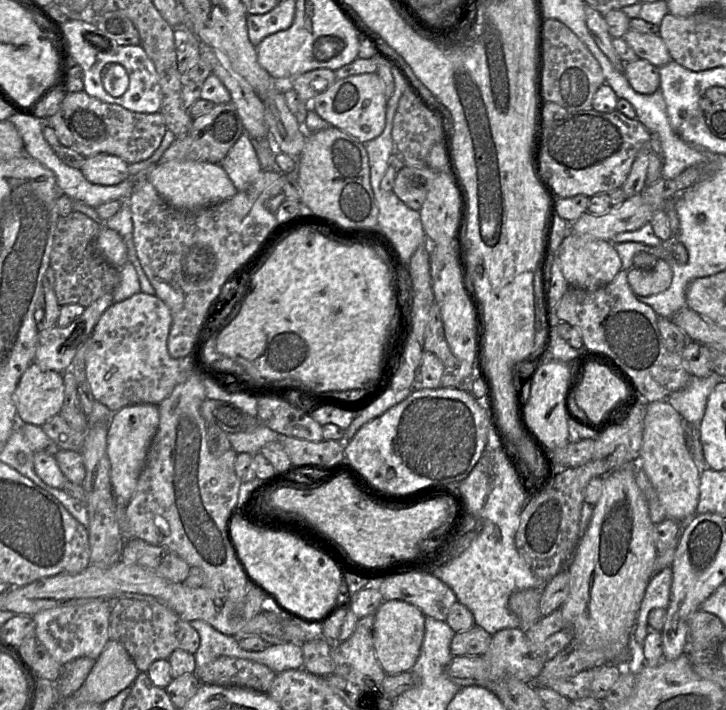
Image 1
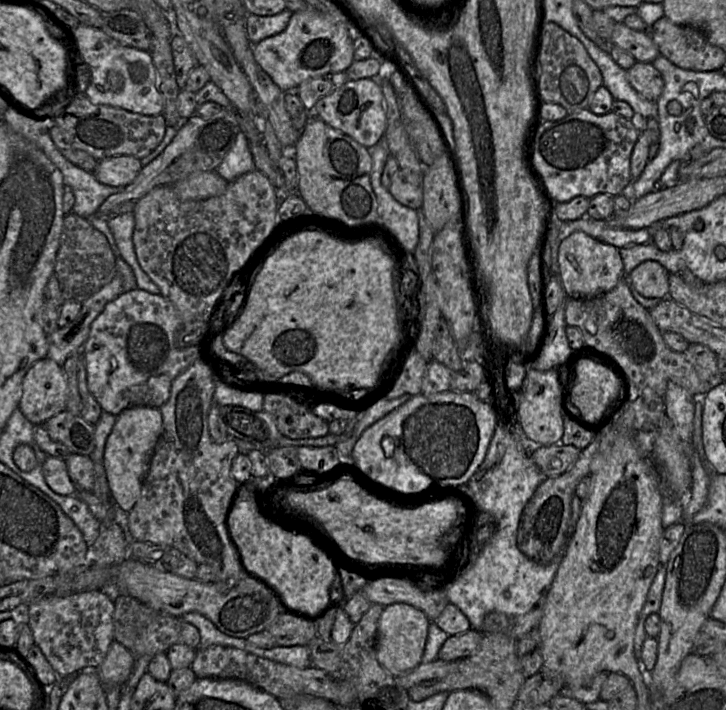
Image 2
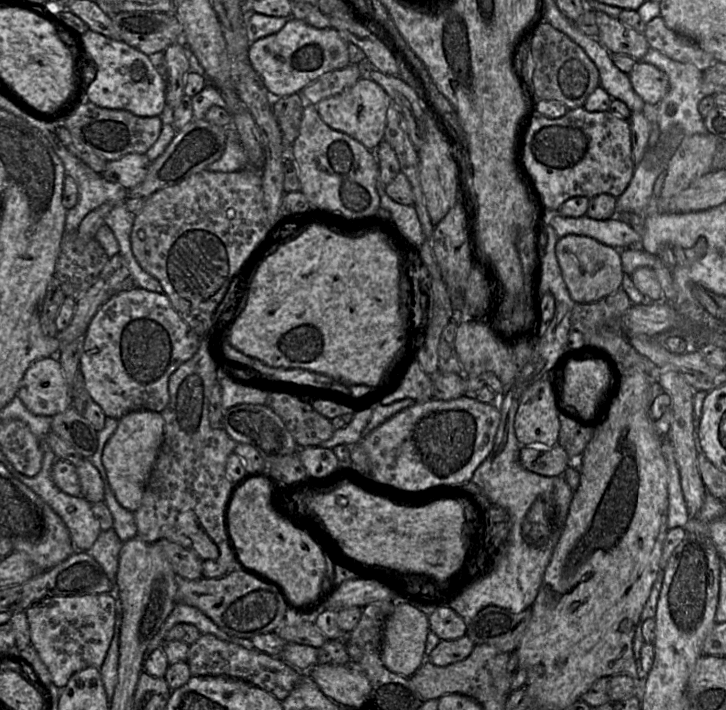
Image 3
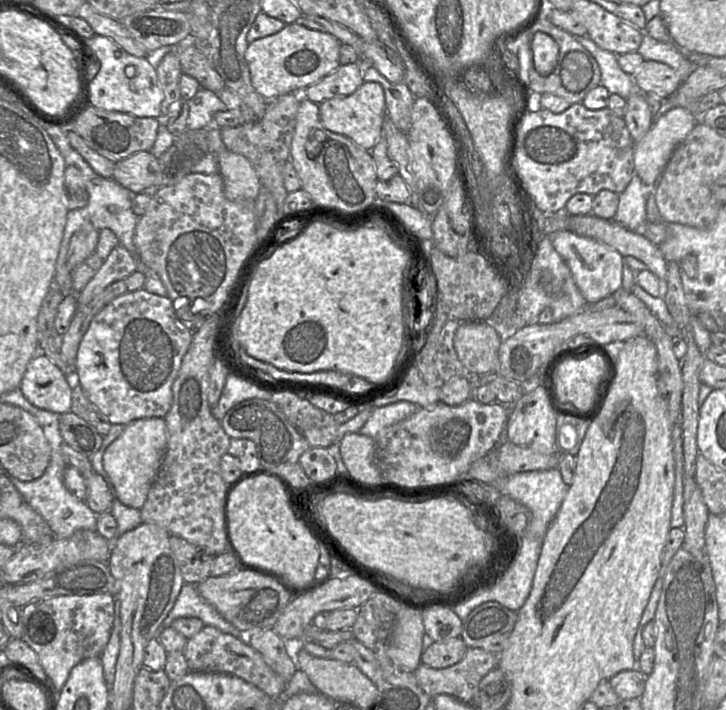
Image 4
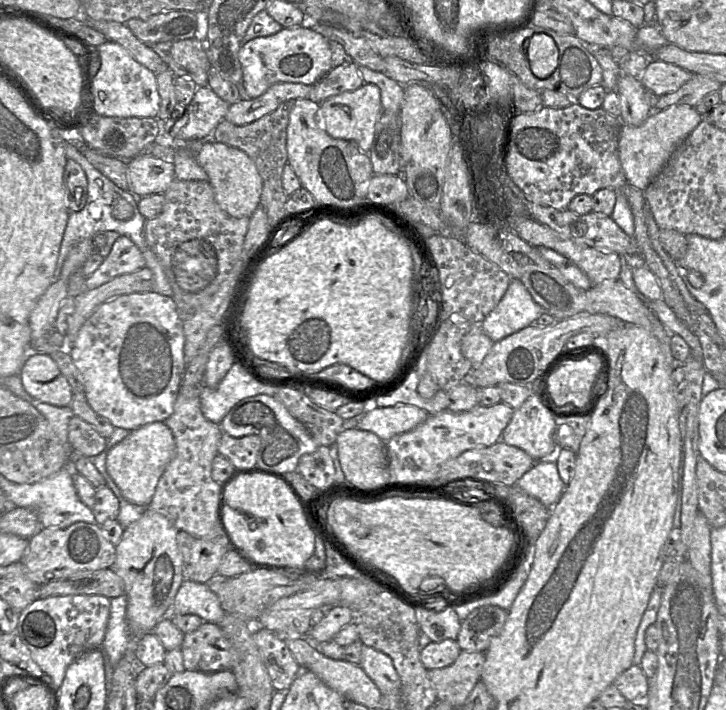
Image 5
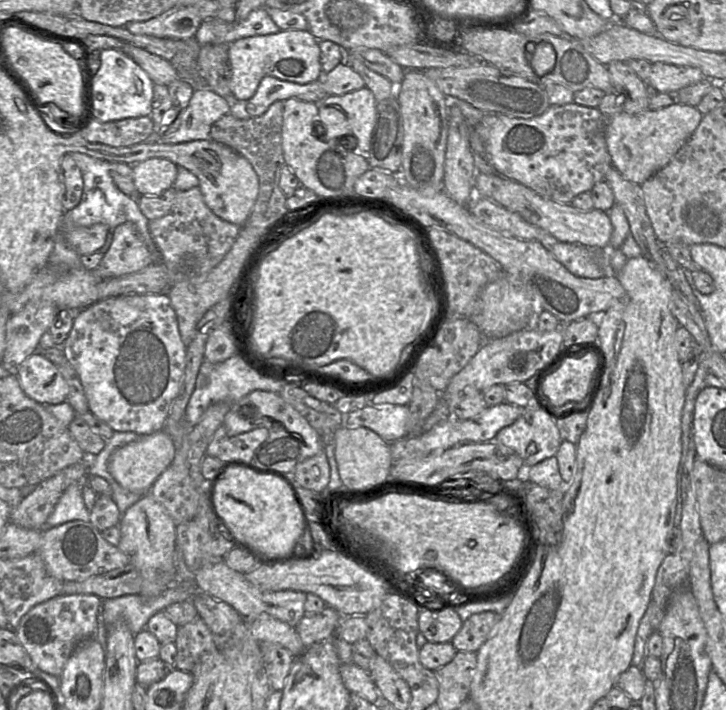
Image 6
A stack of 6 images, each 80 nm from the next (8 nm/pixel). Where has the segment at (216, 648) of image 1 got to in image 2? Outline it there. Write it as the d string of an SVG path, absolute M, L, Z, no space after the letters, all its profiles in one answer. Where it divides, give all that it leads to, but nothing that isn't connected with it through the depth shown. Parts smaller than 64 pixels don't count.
M197 612L185 613L180 617L183 621L195 626L200 633L199 649L212 645L233 647L245 651L245 647L255 648L247 639L236 638L221 632L208 618Z

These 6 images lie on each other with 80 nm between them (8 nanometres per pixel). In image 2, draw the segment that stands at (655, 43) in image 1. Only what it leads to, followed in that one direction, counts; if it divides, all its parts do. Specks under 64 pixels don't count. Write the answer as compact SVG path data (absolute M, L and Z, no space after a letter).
M621 22L615 24L609 43L629 52L637 62L652 63L660 55L651 35L630 29Z

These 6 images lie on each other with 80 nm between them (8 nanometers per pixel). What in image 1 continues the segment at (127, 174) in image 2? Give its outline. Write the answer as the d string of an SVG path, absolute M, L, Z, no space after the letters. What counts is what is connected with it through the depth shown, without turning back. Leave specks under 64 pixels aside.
M99 153L86 157L80 170L91 183L116 185L131 178L128 167L129 164L118 156Z

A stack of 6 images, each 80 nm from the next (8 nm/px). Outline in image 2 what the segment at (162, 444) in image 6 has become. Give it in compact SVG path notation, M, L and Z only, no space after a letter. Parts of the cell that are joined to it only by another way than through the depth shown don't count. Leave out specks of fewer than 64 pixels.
M134 406L124 409L106 439L103 463L111 497L116 505L129 512L139 499L143 480L161 432L162 415L158 408Z

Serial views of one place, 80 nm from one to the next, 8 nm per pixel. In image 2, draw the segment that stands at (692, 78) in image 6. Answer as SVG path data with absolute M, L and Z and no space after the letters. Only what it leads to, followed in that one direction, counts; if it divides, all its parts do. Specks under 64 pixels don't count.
M636 62L627 70L627 74L631 86L642 97L650 101L658 100L664 88L664 80L652 63Z

